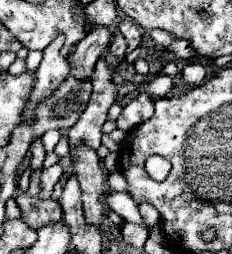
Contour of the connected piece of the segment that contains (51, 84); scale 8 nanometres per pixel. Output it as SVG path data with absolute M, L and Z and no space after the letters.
M58 36L46 50L44 58L36 70L36 84L32 86L32 96L28 98L28 108L24 108L22 122L34 120L34 112L40 106L40 100L46 100L70 74L70 62L60 56L60 48L64 44L64 36Z

